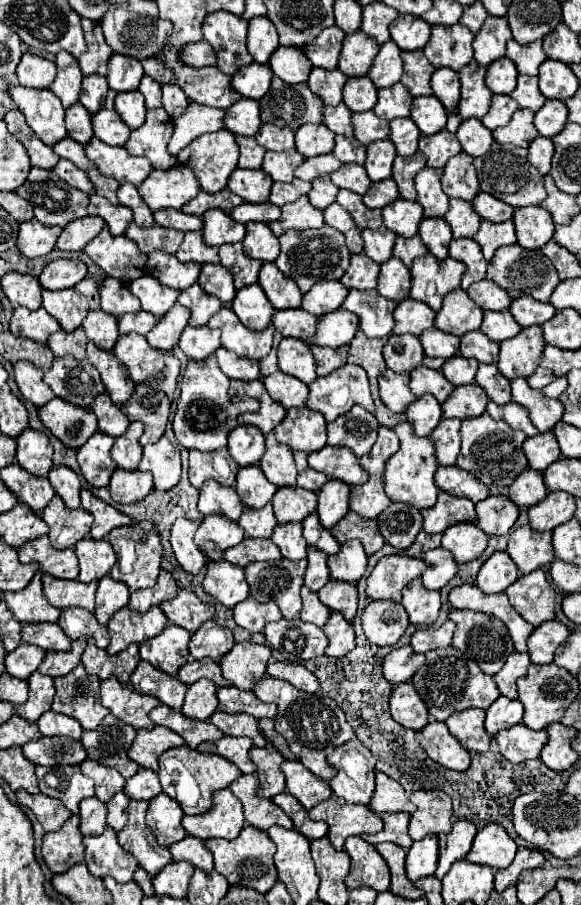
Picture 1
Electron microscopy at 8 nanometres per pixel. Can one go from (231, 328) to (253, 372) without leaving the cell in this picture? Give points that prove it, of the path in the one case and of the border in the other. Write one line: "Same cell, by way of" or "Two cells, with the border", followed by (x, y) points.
Two cells, with the border (221, 345), (224, 348), (226, 348), (226, 350), (229, 350), (231, 353), (240, 355), (242, 358), (249, 358), (250, 360), (259, 361)

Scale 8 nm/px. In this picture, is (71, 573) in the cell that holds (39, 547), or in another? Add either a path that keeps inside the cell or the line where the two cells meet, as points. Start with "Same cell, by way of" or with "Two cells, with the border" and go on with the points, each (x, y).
Same cell, by way of (60, 556)

